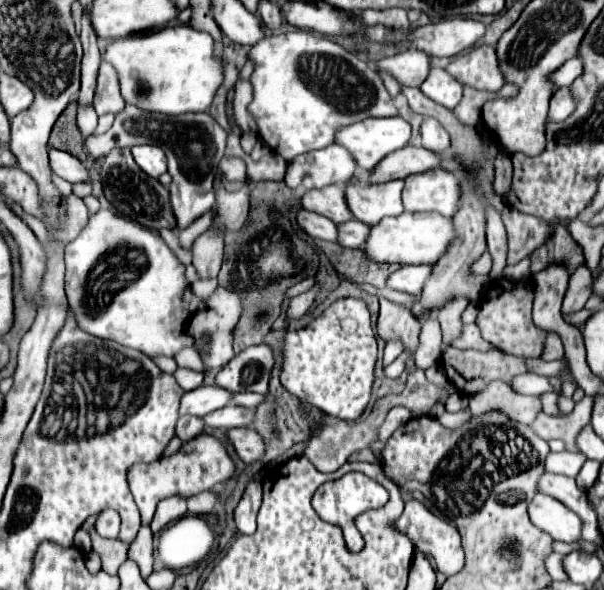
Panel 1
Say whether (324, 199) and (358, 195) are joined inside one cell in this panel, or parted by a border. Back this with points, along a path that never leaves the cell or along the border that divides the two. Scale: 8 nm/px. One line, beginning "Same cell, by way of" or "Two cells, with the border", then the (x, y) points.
Two cells, with the border (346, 185), (345, 198), (348, 202), (349, 210), (352, 210), (353, 216), (356, 219)

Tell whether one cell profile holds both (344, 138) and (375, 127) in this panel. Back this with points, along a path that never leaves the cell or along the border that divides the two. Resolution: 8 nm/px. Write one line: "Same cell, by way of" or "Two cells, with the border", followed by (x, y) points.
Same cell, by way of (363, 142)

